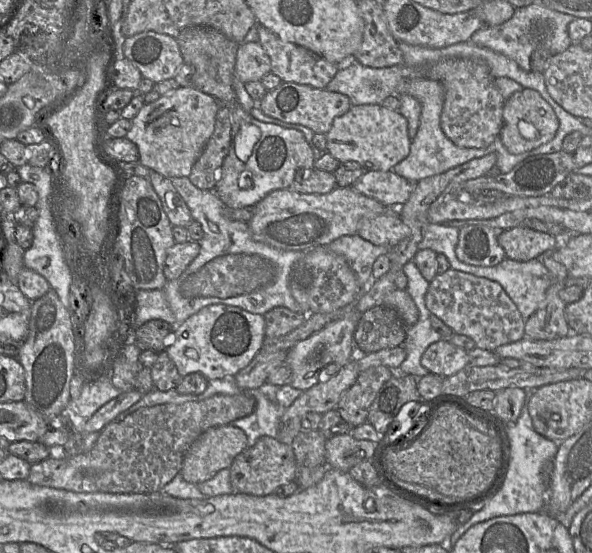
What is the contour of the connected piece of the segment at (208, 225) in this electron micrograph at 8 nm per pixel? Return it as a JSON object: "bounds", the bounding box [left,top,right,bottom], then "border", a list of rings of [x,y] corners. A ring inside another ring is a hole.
{"bounds":[163,177,307,324],"border":[[[188,177],[169,179],[204,232],[196,258],[178,278],[167,281],[163,288],[177,324],[212,304],[236,306],[261,315],[279,306],[293,312],[305,312],[291,293],[289,279],[293,267],[307,251],[281,250],[255,241],[248,223],[231,219],[228,216],[231,208],[214,190],[200,189]]]}

